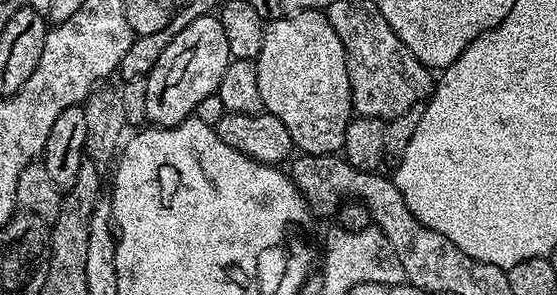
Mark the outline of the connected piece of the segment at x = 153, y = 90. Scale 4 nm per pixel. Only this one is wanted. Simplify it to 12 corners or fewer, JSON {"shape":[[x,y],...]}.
{"shape":[[221,16],[192,19],[145,76],[146,121],[187,120],[231,60]]}

